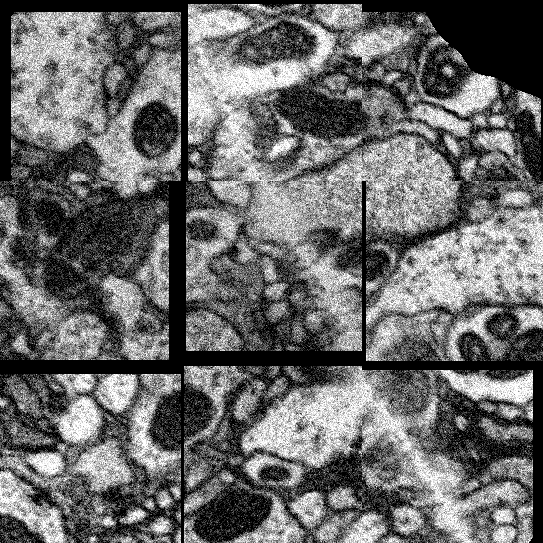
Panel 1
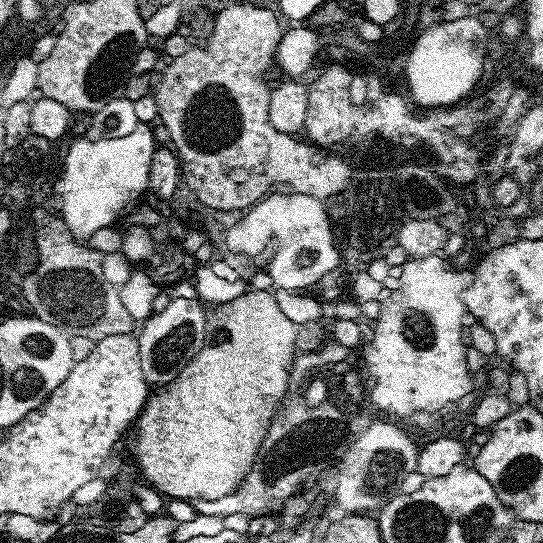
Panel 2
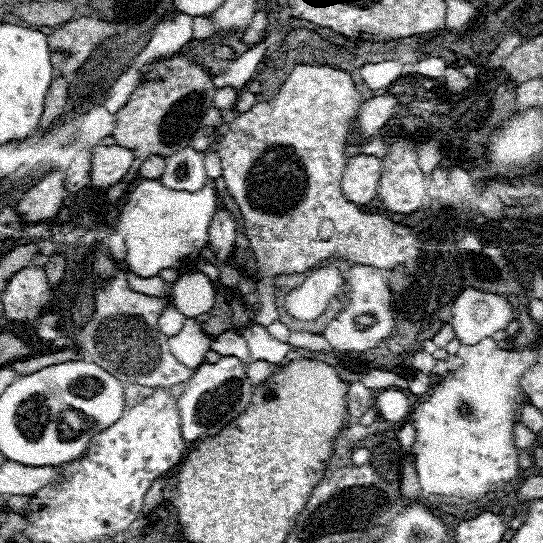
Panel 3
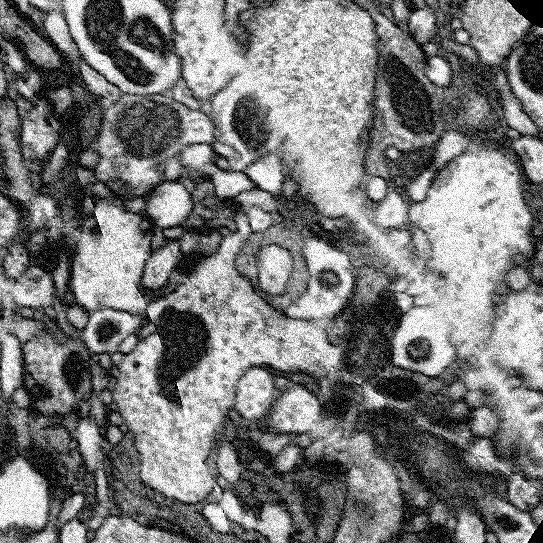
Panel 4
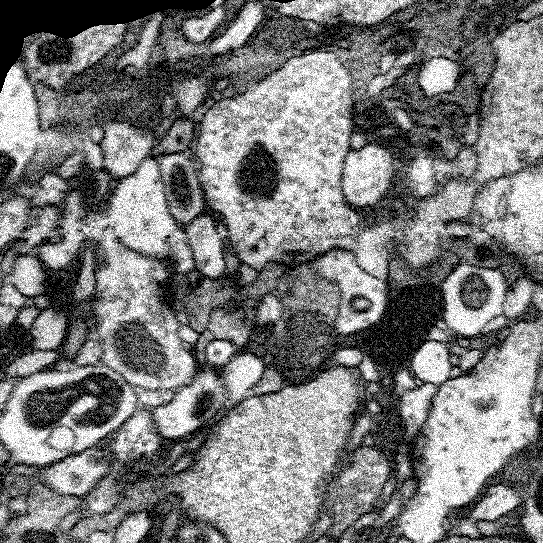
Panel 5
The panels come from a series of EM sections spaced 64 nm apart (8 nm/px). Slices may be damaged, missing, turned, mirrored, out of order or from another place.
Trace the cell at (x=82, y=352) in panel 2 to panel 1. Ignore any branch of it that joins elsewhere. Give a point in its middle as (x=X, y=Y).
(x=439, y=328)

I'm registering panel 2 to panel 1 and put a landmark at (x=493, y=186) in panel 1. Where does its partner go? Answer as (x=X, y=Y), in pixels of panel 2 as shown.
(x=116, y=490)

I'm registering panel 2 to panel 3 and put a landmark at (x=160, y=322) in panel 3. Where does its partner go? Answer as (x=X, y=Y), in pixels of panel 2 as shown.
(x=107, y=272)

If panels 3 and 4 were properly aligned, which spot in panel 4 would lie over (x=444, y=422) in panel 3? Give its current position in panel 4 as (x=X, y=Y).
(x=442, y=223)

